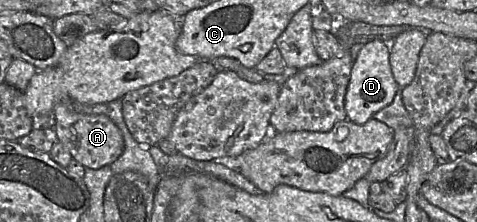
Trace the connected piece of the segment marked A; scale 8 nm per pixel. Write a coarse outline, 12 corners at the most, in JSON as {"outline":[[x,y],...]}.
{"outline":[[54,107],[58,140],[85,168],[116,161],[124,139],[106,115]]}

